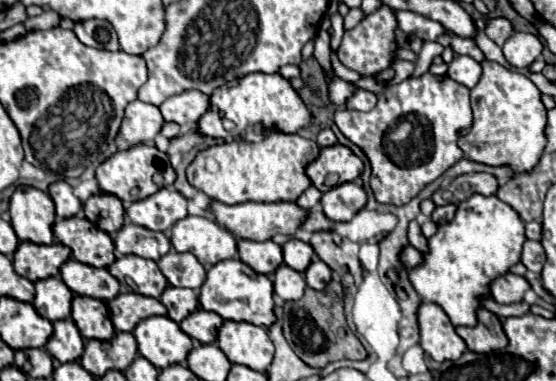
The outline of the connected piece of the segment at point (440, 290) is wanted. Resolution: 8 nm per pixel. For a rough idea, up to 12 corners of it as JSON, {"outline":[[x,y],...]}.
{"outline":[[474,193],[438,225],[408,279],[474,327],[490,283],[520,261],[524,221]]}

